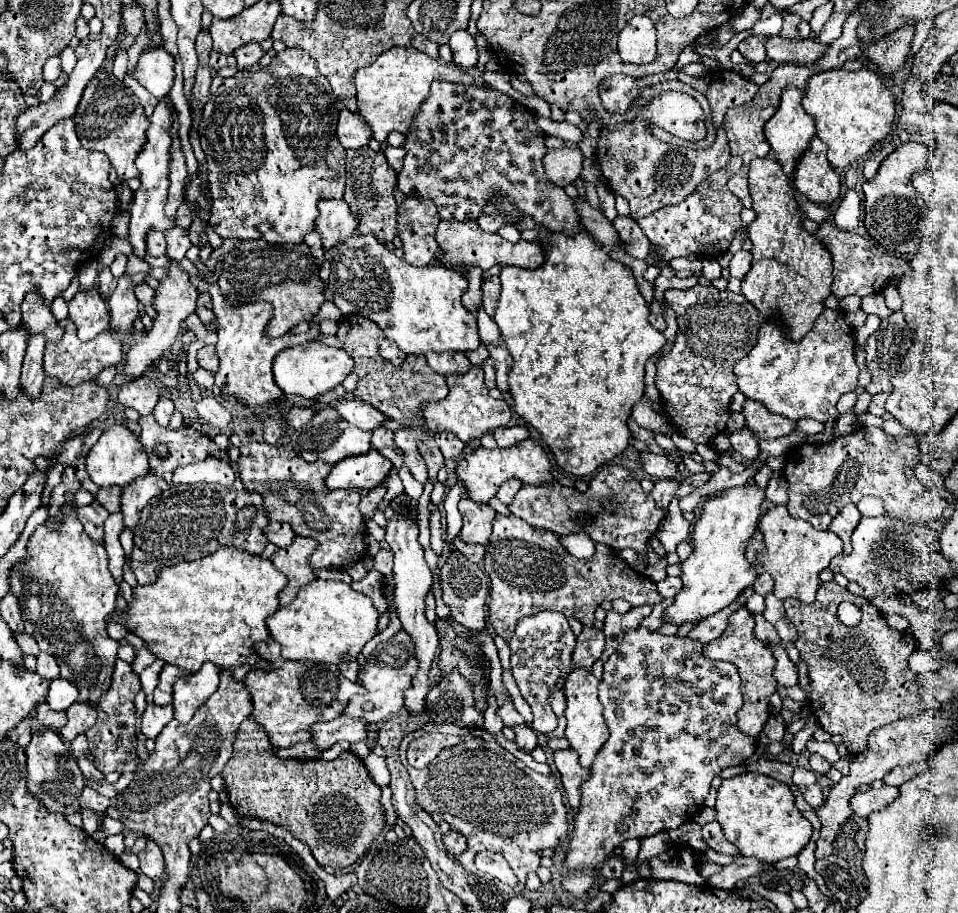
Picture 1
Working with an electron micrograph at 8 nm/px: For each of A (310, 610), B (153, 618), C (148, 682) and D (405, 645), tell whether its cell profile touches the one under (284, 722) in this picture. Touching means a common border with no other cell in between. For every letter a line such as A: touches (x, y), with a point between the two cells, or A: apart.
A: touches (299, 660)
B: touches (261, 657)
C: apart
D: touches (354, 695)

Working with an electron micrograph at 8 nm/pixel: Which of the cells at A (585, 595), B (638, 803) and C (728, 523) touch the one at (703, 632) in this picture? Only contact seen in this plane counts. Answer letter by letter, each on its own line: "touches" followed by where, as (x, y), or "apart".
A: apart
B: touches (695, 640)
C: touches (726, 607)

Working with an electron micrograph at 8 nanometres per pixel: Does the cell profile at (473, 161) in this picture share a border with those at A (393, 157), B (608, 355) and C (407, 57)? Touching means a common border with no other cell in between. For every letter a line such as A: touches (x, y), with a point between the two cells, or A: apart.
A: touches (404, 158)
B: touches (563, 234)
C: touches (428, 94)

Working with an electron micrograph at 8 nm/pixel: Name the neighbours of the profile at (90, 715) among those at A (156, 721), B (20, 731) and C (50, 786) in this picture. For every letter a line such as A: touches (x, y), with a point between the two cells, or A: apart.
A: apart
B: apart
C: touches (61, 737)

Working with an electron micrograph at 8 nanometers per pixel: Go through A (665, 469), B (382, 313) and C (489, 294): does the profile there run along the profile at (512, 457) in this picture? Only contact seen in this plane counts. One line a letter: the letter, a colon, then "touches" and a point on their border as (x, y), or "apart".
A: apart
B: apart
C: apart

